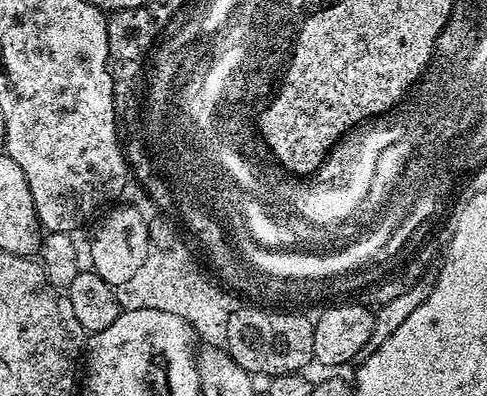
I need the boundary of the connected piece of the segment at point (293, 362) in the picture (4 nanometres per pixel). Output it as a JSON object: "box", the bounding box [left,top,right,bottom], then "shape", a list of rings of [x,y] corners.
{"box":[225,306,315,378],"shape":[[[239,306],[228,318],[225,351],[243,370],[255,377],[273,378],[301,372],[315,363],[314,320],[298,310],[275,310],[269,306]]]}

